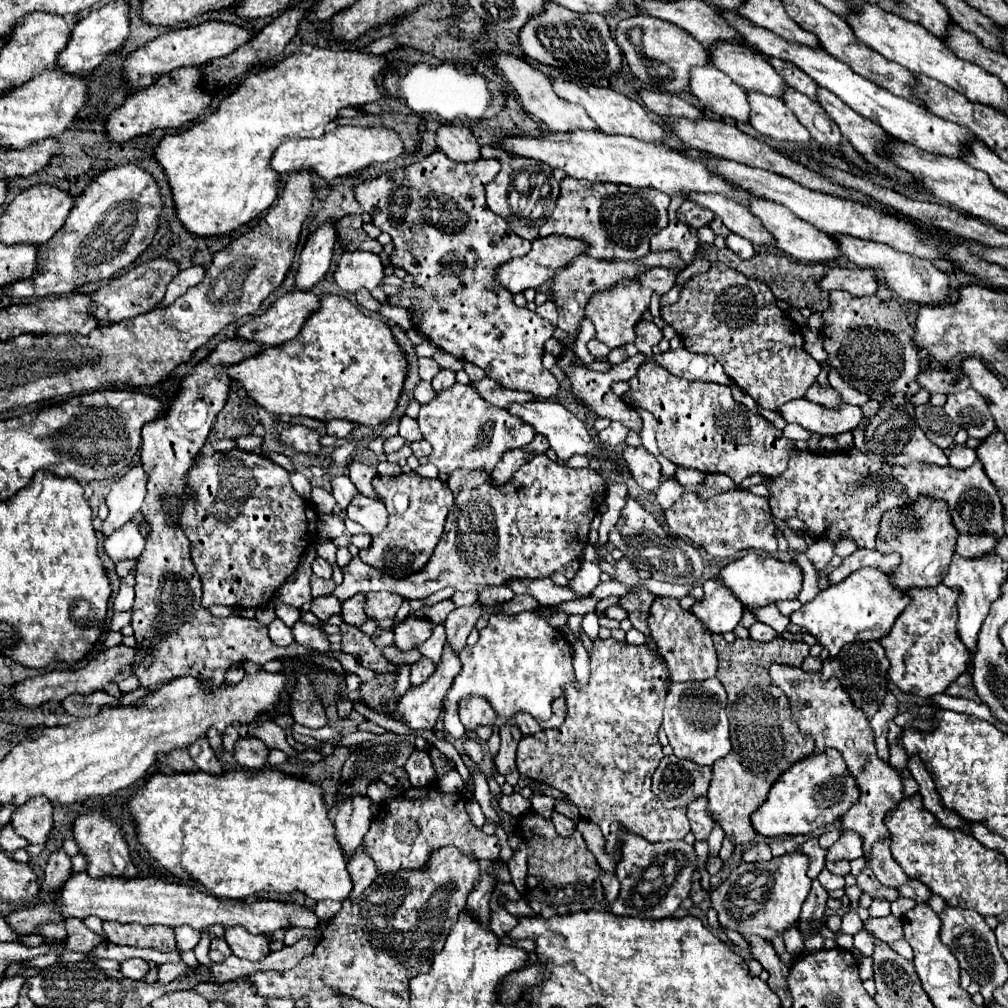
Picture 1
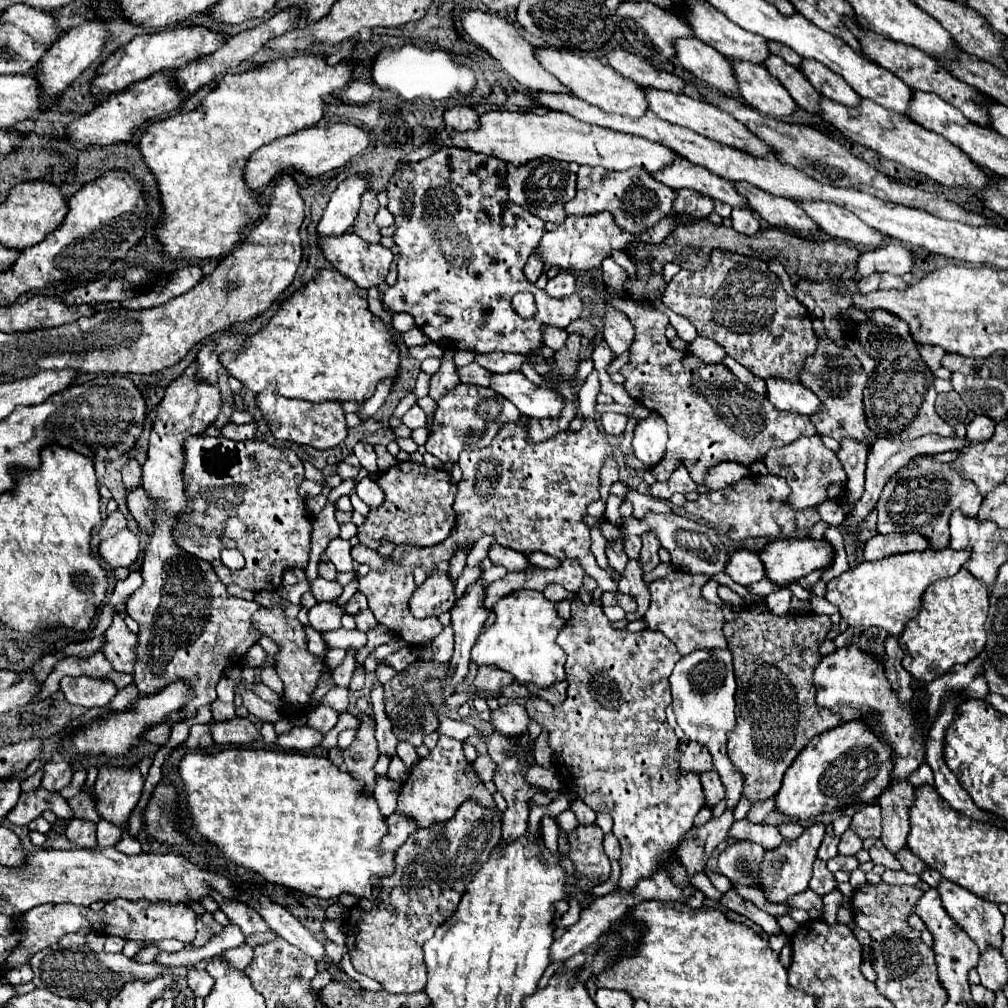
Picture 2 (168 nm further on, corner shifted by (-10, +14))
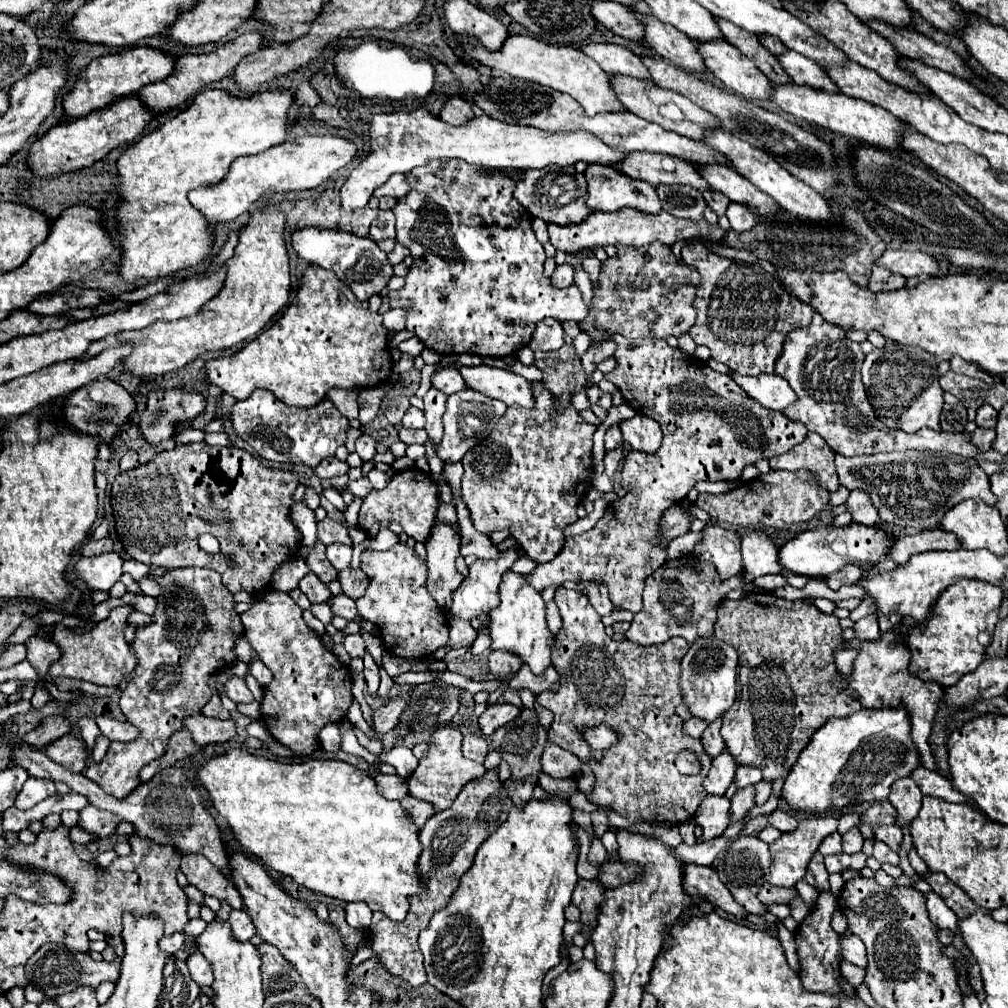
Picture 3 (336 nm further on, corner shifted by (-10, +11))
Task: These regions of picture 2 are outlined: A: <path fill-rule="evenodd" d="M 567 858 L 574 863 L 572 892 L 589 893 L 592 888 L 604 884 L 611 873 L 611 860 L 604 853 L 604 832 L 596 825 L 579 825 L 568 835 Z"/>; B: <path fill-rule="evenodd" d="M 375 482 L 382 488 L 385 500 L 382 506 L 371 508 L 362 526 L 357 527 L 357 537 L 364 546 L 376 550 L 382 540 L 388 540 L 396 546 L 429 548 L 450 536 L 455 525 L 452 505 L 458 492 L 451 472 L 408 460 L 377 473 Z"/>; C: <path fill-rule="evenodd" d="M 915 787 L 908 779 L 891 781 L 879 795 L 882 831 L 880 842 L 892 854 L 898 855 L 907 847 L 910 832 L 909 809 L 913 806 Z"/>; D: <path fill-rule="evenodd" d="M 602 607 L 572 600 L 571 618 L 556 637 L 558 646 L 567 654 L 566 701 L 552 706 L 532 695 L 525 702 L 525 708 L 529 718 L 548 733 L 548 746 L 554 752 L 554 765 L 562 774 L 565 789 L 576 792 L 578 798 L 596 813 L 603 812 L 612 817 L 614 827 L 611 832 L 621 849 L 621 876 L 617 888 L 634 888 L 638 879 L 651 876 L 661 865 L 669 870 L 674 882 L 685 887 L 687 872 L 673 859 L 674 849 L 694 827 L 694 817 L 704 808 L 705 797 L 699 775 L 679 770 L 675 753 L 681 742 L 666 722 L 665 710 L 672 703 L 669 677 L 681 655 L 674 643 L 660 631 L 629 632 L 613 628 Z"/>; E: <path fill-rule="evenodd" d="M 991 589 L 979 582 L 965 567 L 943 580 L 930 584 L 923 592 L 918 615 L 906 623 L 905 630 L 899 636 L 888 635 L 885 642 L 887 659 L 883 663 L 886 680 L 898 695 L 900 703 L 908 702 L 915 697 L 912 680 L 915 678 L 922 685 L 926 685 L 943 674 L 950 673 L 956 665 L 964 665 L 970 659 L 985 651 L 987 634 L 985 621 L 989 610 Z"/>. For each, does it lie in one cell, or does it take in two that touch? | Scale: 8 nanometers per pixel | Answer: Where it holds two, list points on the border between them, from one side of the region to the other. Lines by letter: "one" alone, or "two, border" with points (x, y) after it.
A: one
B: one
C: one
D: one
E: two, border (899, 636), (897, 641), (903, 654), (900, 663), (912, 679)

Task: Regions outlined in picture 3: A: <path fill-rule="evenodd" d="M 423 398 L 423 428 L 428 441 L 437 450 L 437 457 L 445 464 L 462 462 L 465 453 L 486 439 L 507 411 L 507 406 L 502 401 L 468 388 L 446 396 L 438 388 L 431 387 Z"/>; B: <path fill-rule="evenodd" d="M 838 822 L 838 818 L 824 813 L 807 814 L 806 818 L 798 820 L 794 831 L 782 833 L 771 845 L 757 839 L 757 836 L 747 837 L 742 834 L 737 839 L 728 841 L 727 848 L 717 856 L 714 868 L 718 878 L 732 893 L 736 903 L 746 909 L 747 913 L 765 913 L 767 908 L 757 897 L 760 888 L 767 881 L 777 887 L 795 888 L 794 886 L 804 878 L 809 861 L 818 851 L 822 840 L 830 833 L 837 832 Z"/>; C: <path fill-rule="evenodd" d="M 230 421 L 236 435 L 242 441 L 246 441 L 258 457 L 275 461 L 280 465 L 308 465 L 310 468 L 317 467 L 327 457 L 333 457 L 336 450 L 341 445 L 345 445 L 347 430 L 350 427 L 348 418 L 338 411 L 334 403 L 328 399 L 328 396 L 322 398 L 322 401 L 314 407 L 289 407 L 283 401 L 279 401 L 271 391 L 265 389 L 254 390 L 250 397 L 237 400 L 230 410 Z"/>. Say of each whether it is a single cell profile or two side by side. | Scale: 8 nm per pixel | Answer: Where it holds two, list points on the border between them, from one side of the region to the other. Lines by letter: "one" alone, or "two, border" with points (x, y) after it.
A: two, border (447, 396), (442, 416), (443, 433), (437, 450)
B: two, border (769, 845), (770, 863), (768, 867), (768, 880)
C: one

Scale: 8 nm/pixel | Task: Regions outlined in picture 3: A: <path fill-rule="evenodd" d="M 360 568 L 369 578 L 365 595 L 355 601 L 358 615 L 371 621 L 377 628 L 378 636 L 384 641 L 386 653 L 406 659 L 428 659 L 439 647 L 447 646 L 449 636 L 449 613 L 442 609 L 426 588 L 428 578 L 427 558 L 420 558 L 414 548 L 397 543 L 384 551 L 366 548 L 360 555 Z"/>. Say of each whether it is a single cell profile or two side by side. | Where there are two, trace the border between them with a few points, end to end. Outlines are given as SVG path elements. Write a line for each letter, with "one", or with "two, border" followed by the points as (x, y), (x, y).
A: one

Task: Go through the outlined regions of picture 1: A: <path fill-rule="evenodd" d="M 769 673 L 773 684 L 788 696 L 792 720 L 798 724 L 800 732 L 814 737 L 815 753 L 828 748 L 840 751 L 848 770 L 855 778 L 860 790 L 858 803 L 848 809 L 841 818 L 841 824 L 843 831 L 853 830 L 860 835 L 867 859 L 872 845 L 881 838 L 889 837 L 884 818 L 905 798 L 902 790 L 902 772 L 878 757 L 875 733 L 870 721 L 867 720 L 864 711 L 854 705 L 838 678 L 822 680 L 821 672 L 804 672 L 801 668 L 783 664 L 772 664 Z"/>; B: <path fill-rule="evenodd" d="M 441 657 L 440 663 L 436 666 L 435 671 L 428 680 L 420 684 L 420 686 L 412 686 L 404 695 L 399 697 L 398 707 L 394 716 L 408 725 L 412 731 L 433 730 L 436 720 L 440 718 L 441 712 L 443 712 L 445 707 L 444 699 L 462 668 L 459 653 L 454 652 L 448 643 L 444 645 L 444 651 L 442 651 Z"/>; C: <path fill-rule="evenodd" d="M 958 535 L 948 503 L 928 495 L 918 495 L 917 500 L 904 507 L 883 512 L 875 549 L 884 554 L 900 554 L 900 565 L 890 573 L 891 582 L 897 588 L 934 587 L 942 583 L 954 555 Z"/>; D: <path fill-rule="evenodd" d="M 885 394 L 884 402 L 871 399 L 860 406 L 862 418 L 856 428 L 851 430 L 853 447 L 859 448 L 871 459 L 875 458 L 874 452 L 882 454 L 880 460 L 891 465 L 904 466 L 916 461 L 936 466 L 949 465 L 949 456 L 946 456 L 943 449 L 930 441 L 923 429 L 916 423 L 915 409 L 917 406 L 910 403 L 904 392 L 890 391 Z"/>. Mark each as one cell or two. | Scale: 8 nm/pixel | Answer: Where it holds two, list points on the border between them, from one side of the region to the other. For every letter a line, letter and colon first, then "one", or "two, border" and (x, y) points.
A: one
B: one
C: one
D: one

